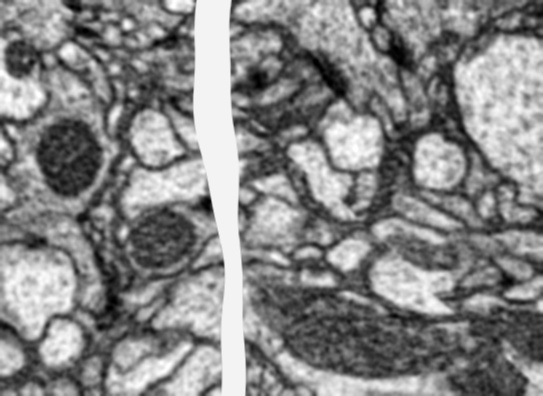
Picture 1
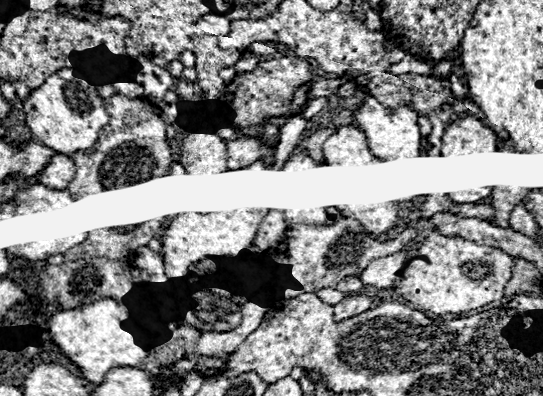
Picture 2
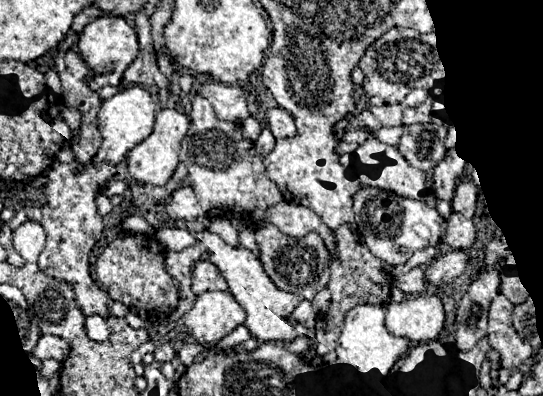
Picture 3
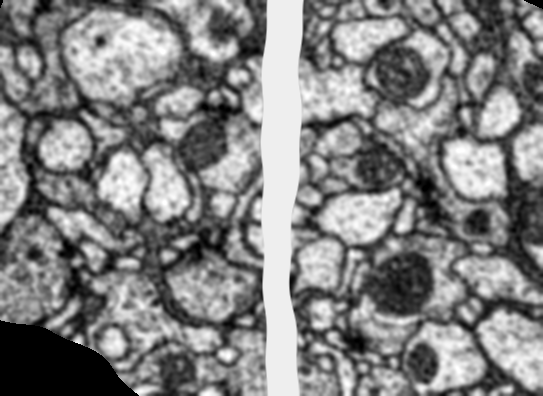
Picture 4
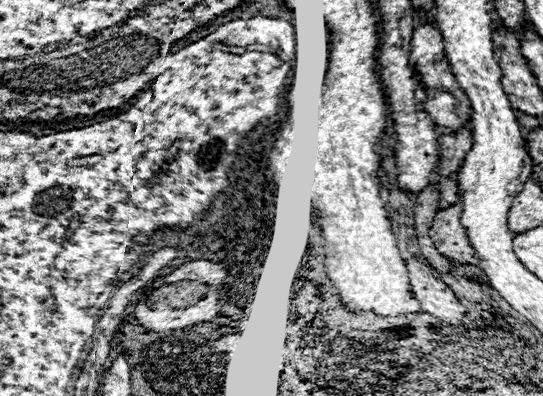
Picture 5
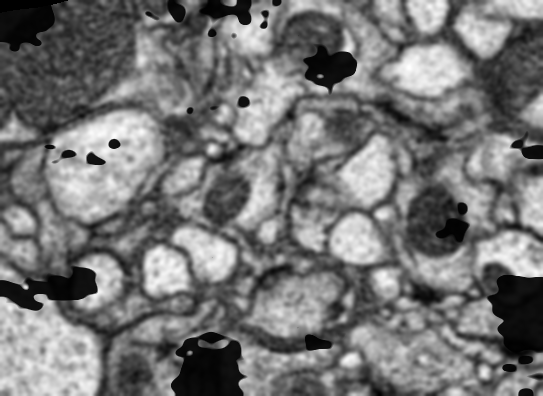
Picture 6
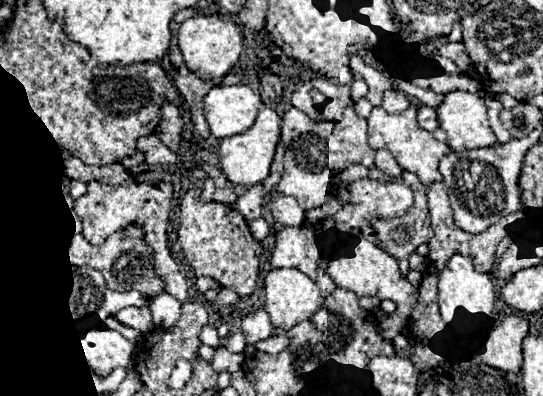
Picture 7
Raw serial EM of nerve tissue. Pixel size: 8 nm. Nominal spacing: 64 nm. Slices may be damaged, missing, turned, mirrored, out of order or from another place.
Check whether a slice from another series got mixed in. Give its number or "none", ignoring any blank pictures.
5

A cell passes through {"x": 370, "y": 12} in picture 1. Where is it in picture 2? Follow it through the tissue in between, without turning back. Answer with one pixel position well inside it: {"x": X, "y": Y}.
{"x": 372, "y": 19}

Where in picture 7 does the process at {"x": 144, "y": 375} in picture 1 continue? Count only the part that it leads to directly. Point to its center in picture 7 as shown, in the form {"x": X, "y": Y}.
{"x": 483, "y": 184}

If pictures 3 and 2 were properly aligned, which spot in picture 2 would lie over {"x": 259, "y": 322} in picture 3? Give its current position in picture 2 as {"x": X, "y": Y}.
{"x": 187, "y": 221}

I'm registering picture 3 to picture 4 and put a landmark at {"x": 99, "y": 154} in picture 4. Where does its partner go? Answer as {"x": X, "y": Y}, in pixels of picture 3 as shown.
{"x": 127, "y": 77}

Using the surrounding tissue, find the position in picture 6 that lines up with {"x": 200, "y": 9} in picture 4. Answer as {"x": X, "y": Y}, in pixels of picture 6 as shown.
{"x": 138, "y": 78}

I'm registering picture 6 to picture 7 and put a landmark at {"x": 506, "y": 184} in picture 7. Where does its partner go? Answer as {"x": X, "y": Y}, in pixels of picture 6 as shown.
{"x": 312, "y": 12}

